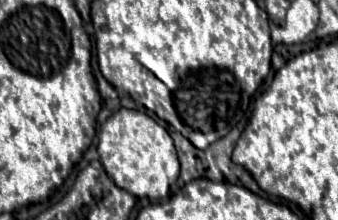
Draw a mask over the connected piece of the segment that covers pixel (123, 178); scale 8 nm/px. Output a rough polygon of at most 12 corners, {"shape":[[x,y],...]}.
{"shape":[[120,109],[100,131],[110,179],[166,197],[180,173],[168,131]]}

